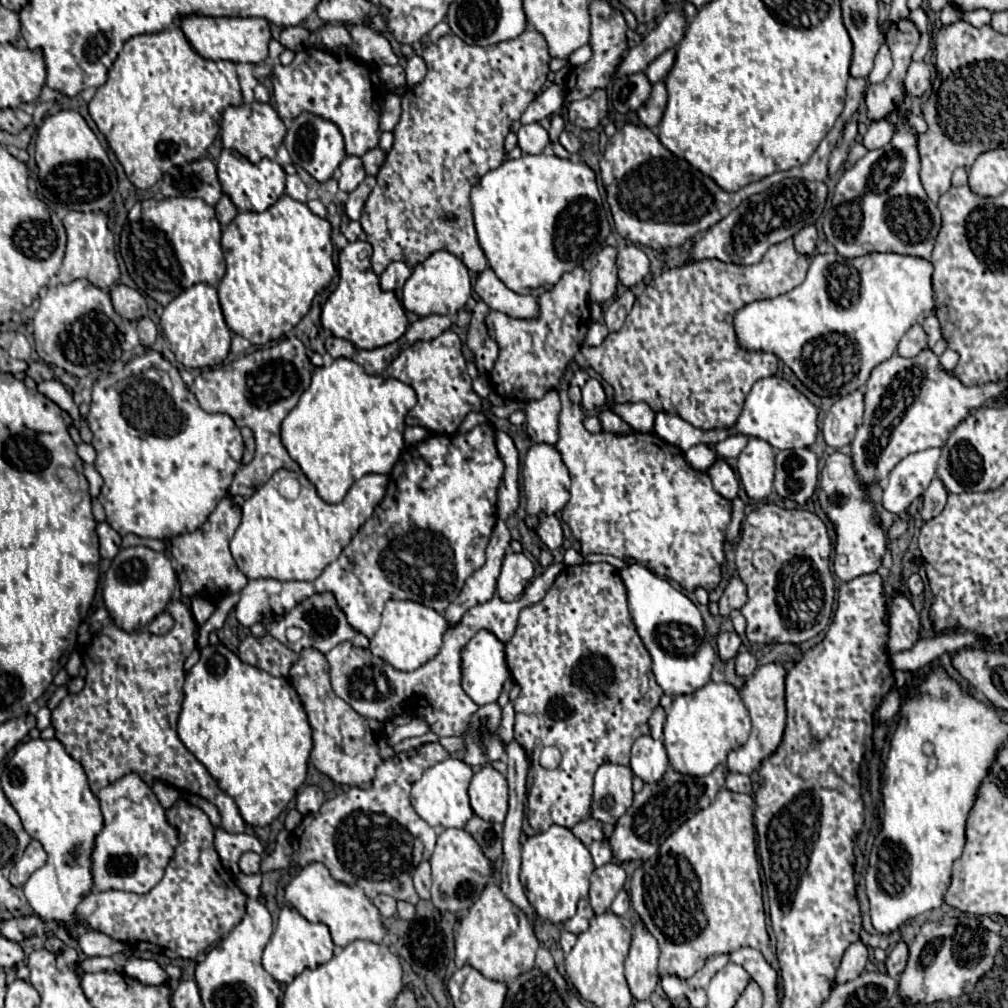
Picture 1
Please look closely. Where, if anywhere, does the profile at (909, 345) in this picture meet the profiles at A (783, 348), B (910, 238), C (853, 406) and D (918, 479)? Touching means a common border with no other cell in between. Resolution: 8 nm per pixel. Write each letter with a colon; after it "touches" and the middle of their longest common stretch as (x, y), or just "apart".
A: touches (903, 335)
B: apart
C: apart
D: apart

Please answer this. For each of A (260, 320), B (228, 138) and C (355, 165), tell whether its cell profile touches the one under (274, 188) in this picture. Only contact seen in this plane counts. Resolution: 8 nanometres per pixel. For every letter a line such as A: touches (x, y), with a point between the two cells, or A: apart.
A: touches (264, 209)
B: touches (246, 157)
C: apart

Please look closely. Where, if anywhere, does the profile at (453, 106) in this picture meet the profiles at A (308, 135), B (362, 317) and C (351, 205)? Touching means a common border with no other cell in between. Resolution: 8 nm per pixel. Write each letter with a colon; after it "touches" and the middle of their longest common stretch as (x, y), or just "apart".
A: apart
B: touches (370, 257)
C: touches (367, 198)

